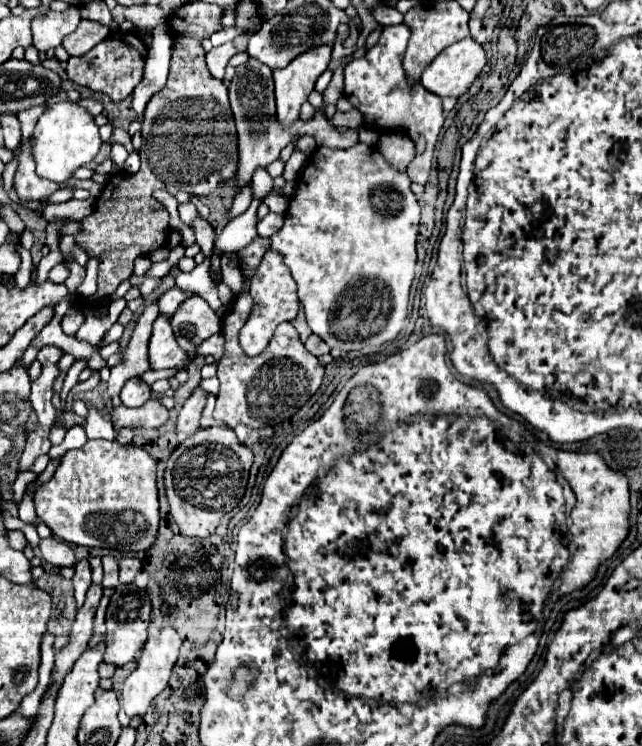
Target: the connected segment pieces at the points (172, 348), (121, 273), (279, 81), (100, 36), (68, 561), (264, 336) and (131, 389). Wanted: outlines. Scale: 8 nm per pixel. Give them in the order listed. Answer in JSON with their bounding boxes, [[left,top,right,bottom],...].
[[148,317,186,369],[76,1,238,305],[274,45,330,125],[62,19,110,55],[40,537,76,567],[240,251,298,355],[120,377,150,407]]

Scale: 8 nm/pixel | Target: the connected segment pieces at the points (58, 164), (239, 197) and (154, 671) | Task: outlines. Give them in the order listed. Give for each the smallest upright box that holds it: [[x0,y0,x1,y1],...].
[[32,103,102,183],[230,185,252,217],[120,627,182,719]]

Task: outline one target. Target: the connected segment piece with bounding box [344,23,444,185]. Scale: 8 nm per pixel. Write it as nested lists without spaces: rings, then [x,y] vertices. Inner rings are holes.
[[[404,23],[384,27],[378,43],[364,57],[350,61],[344,67],[344,97],[356,103],[364,117],[364,123],[370,125],[372,129],[396,129],[398,133],[408,133],[412,141],[416,141],[416,137],[426,139],[424,153],[418,153],[406,169],[412,183],[424,185],[428,181],[432,165],[434,143],[444,123],[444,109],[442,99],[436,97],[436,93],[428,93],[420,83],[410,85],[410,79],[402,67],[402,57],[408,39],[410,29]]]

